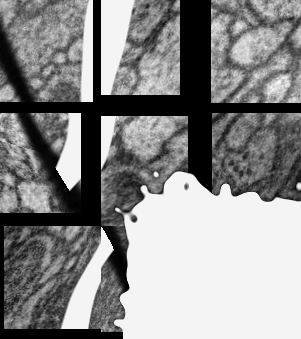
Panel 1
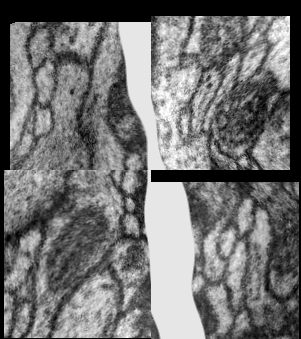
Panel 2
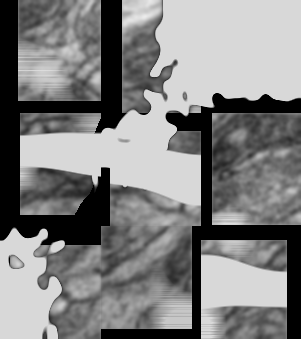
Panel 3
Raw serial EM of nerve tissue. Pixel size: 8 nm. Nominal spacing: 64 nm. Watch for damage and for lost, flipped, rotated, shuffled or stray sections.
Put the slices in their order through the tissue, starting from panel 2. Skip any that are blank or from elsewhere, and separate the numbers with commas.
2, 3, 1

